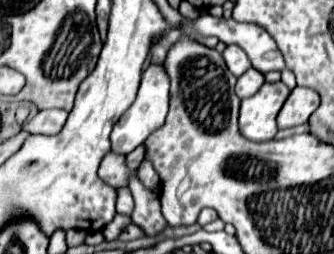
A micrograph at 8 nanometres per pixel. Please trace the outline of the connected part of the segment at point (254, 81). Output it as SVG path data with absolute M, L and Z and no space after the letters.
M250 68L250 70L246 70L246 72L238 78L238 82L236 82L236 96L238 96L240 100L244 100L244 98L252 96L256 90L260 90L262 84L264 84L264 76L262 76L258 70Z

